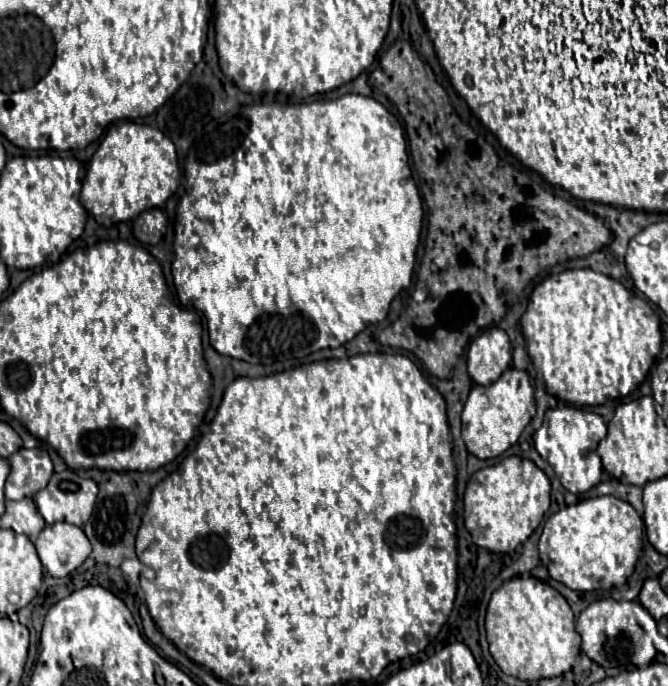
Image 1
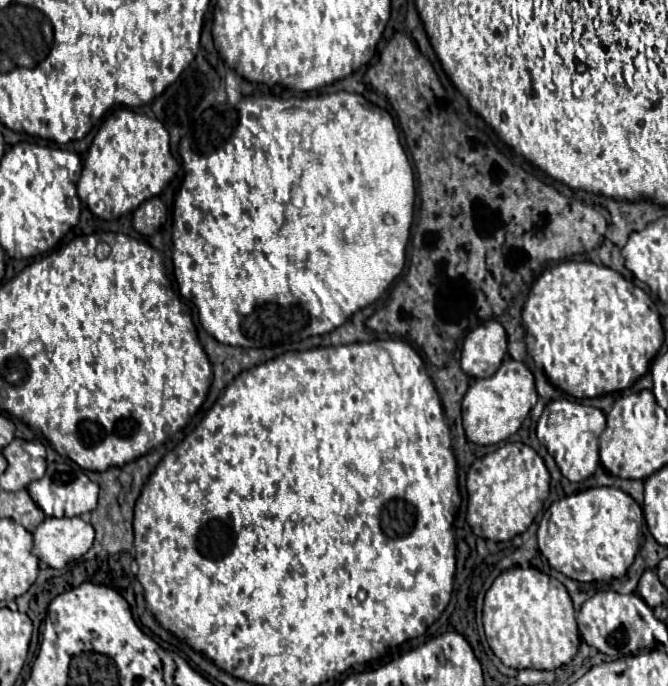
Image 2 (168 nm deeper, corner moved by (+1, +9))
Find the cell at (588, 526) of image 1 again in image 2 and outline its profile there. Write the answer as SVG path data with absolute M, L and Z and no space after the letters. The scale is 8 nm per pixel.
M589 488L565 496L549 506L539 530L539 550L551 568L577 582L613 580L627 573L641 545L643 510L629 494L617 488Z

